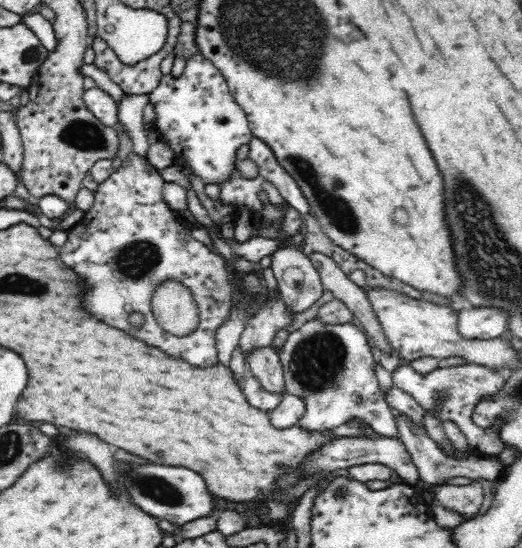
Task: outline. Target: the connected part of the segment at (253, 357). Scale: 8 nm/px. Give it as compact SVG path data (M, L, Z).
M264 347L251 352L246 357L249 369L269 394L283 397L286 391L284 371L278 352L272 347Z

